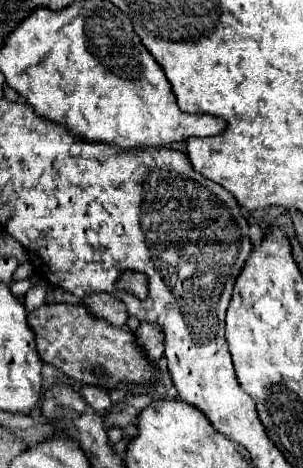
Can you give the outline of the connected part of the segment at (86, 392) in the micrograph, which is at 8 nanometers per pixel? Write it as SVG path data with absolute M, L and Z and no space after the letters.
M82 387L82 395L84 395L86 403L88 403L96 413L100 413L100 415L106 415L106 413L110 411L110 407L112 407L108 393L102 391L102 389L96 389L96 387Z

